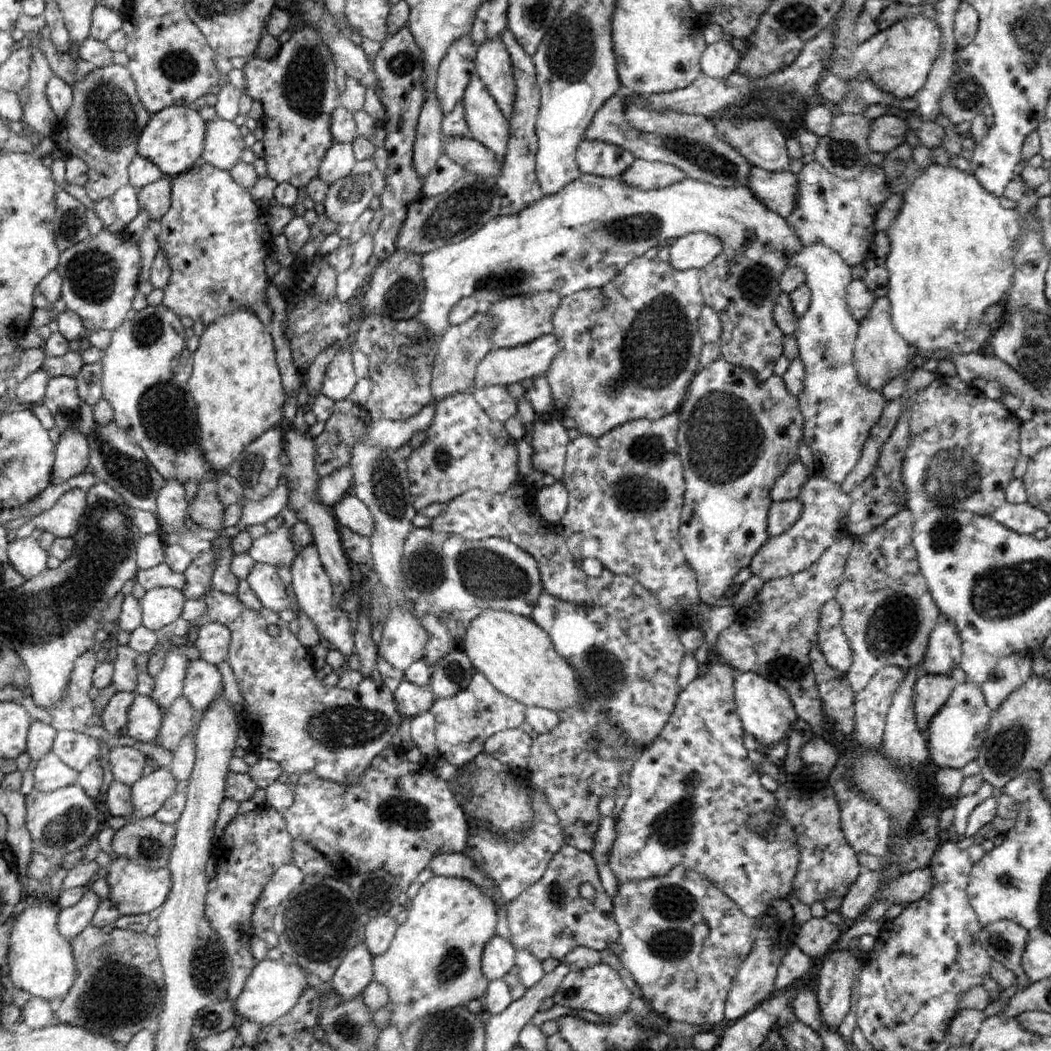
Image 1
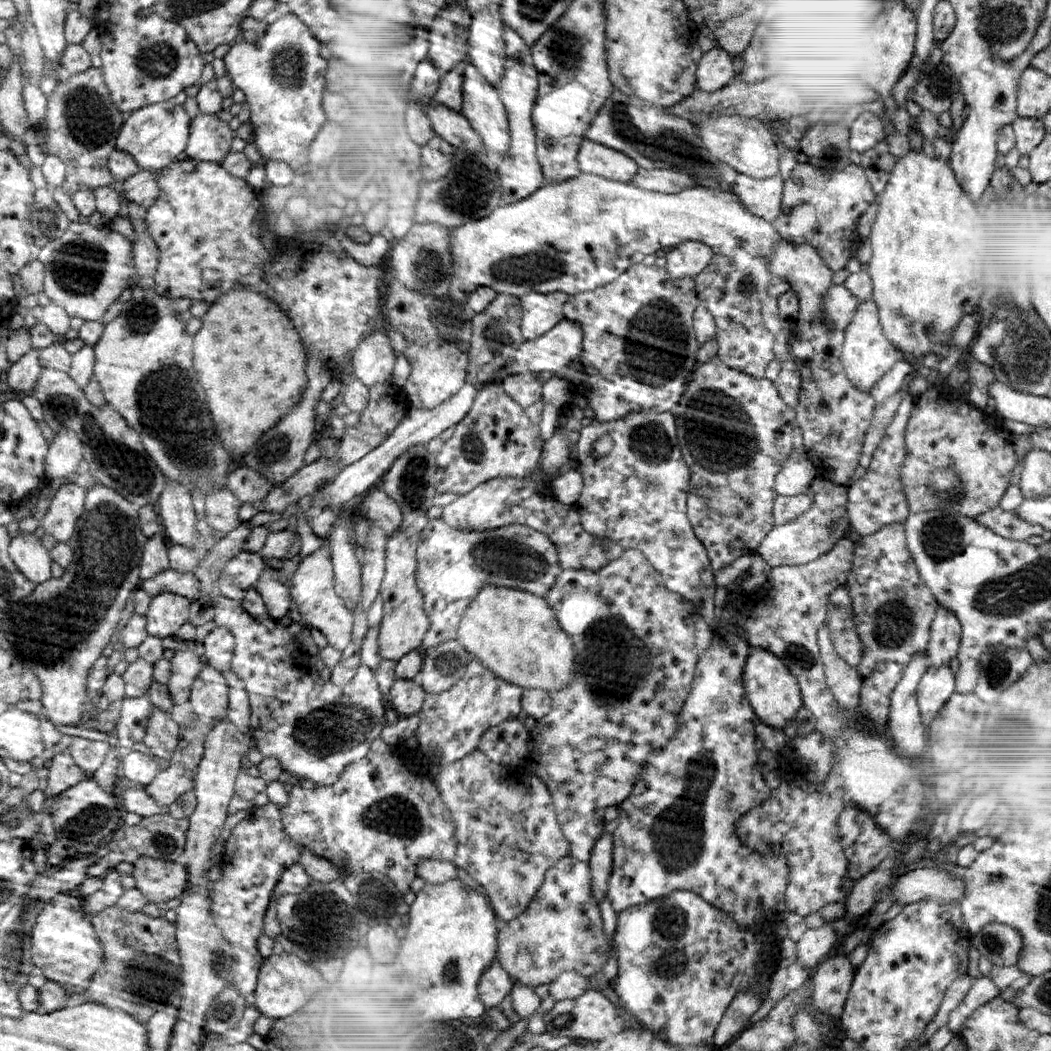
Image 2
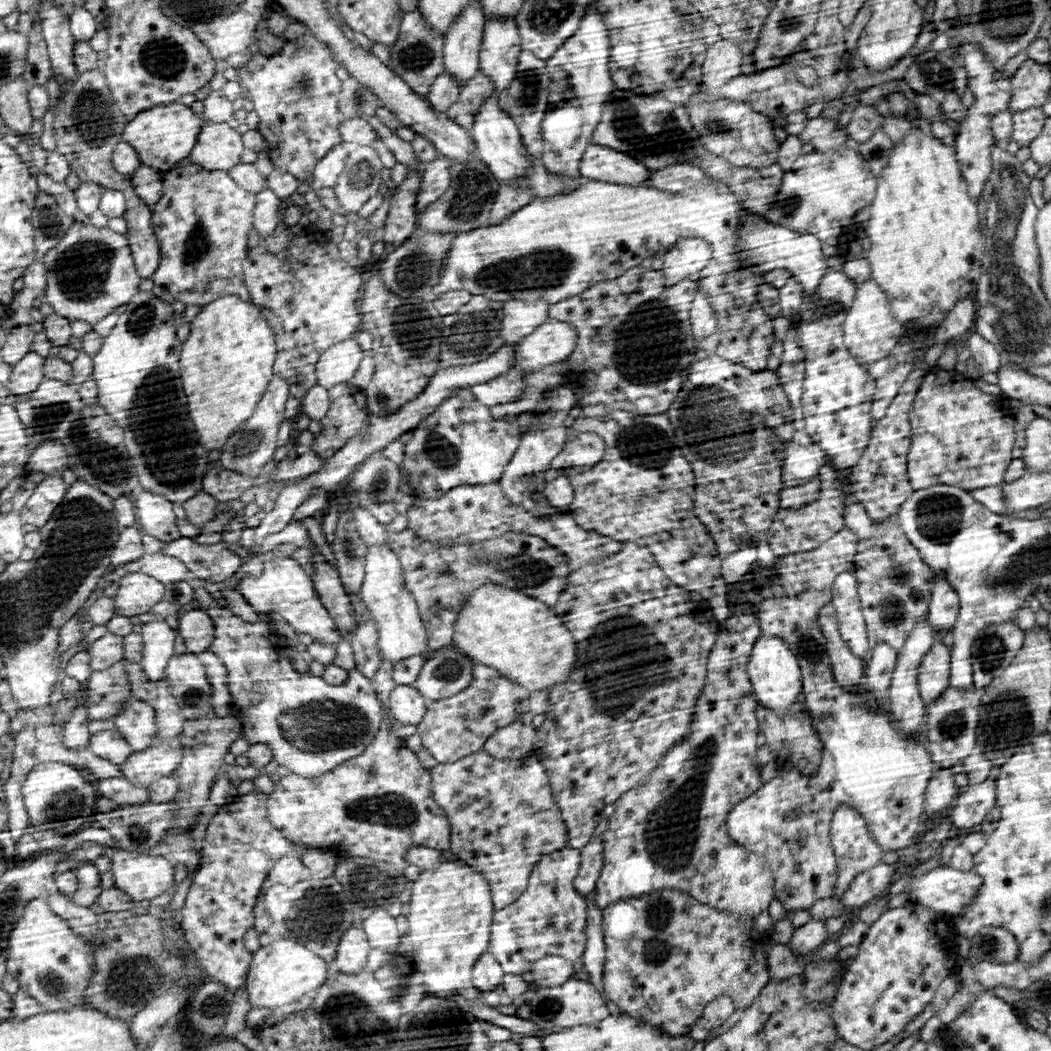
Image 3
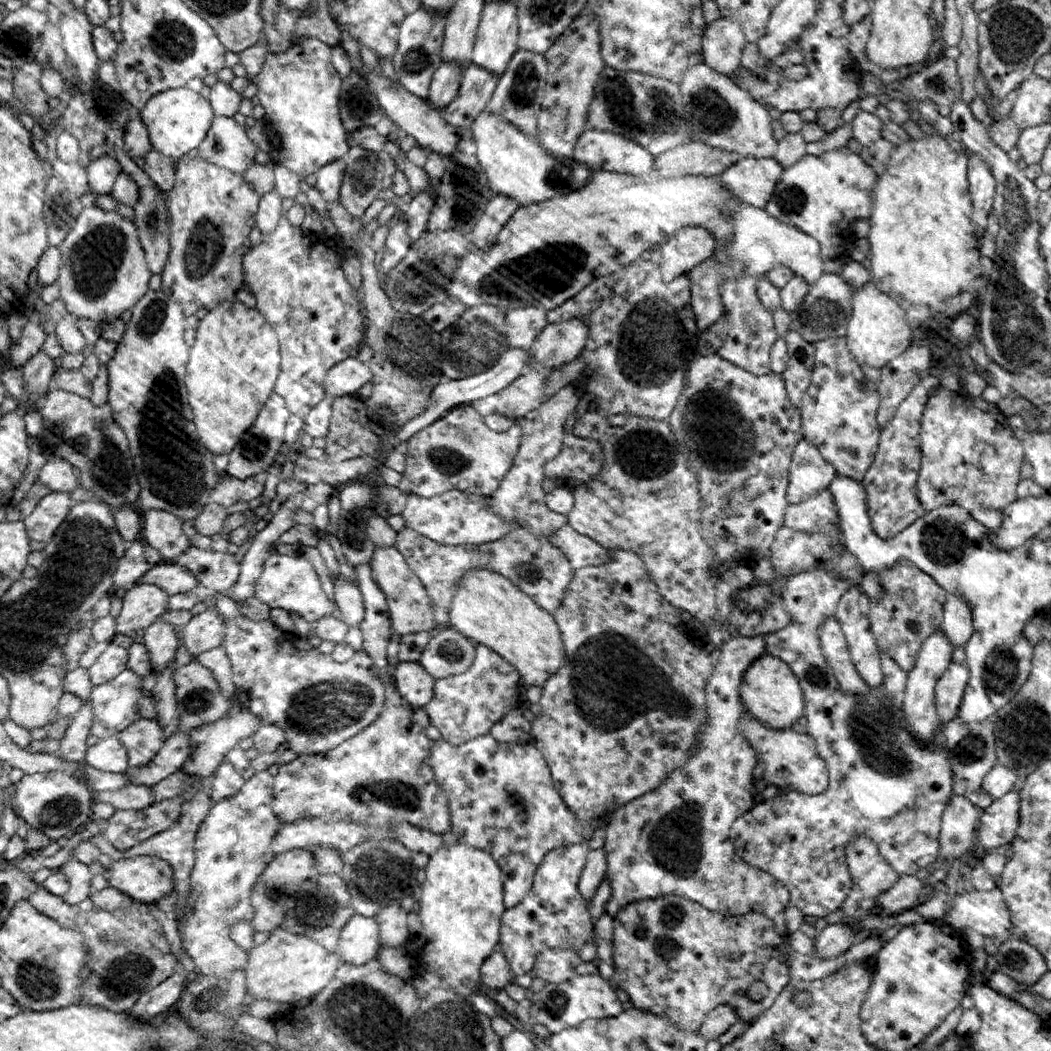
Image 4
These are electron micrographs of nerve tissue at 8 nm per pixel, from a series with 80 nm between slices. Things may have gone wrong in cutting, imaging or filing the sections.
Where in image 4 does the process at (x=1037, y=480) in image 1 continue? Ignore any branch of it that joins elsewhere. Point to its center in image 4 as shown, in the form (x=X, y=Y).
(x=1045, y=455)

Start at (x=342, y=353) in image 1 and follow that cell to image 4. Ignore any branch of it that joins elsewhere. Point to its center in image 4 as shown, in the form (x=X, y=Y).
(x=344, y=379)

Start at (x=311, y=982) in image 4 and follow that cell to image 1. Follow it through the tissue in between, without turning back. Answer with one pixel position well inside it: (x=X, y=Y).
(x=274, y=987)

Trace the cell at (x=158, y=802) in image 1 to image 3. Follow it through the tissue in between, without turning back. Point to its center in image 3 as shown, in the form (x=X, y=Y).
(x=145, y=767)

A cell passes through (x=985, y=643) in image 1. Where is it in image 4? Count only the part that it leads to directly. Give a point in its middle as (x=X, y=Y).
(x=1004, y=589)

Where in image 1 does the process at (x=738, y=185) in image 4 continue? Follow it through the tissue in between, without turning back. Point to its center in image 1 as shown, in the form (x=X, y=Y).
(x=777, y=191)

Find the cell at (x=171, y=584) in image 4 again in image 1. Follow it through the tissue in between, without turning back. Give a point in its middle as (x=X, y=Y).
(x=162, y=576)

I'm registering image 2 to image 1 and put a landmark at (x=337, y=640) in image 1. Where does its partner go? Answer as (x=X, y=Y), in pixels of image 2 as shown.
(x=333, y=639)

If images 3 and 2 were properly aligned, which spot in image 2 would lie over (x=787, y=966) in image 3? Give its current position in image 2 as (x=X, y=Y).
(x=801, y=967)

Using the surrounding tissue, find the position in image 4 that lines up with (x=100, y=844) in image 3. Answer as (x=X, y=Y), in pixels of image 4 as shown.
(x=92, y=848)

